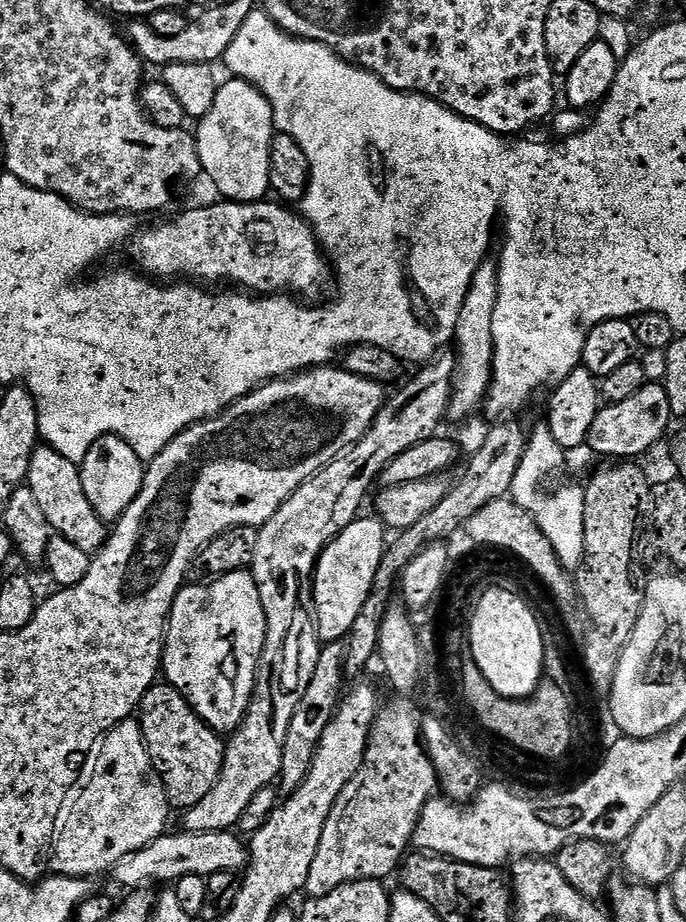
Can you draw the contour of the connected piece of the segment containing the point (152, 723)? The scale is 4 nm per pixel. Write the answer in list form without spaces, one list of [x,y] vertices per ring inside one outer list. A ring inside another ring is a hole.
[[[157,682],[146,690],[138,709],[138,719],[144,745],[164,784],[169,805],[173,809],[186,810],[202,802],[222,774],[226,744],[221,733],[211,728],[189,706],[184,695],[167,682]]]

